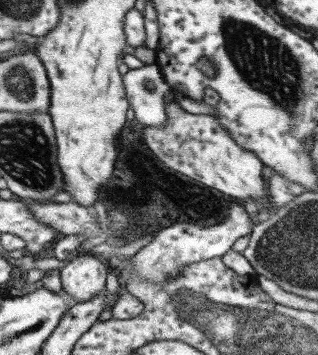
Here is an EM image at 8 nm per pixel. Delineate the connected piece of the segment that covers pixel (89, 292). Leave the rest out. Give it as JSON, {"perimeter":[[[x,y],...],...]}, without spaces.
{"perimeter":[[[84,249],[60,271],[62,289],[75,302],[85,302],[100,295],[99,292],[105,287],[105,278],[113,267],[111,263],[103,264]]]}

